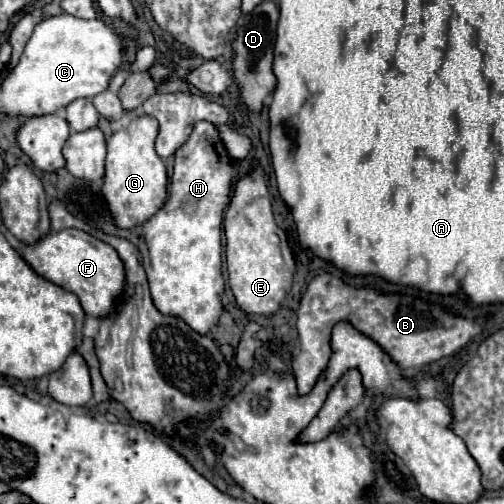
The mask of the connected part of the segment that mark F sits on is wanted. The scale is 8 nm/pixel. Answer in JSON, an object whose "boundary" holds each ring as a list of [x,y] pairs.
{"boundary":[[[80,229],[48,233],[36,245],[24,245],[20,253],[38,275],[74,293],[80,299],[86,317],[98,319],[102,313],[110,313],[114,301],[118,301],[118,293],[122,293],[122,273],[126,273],[126,269],[122,269],[122,259],[110,245]]]}

